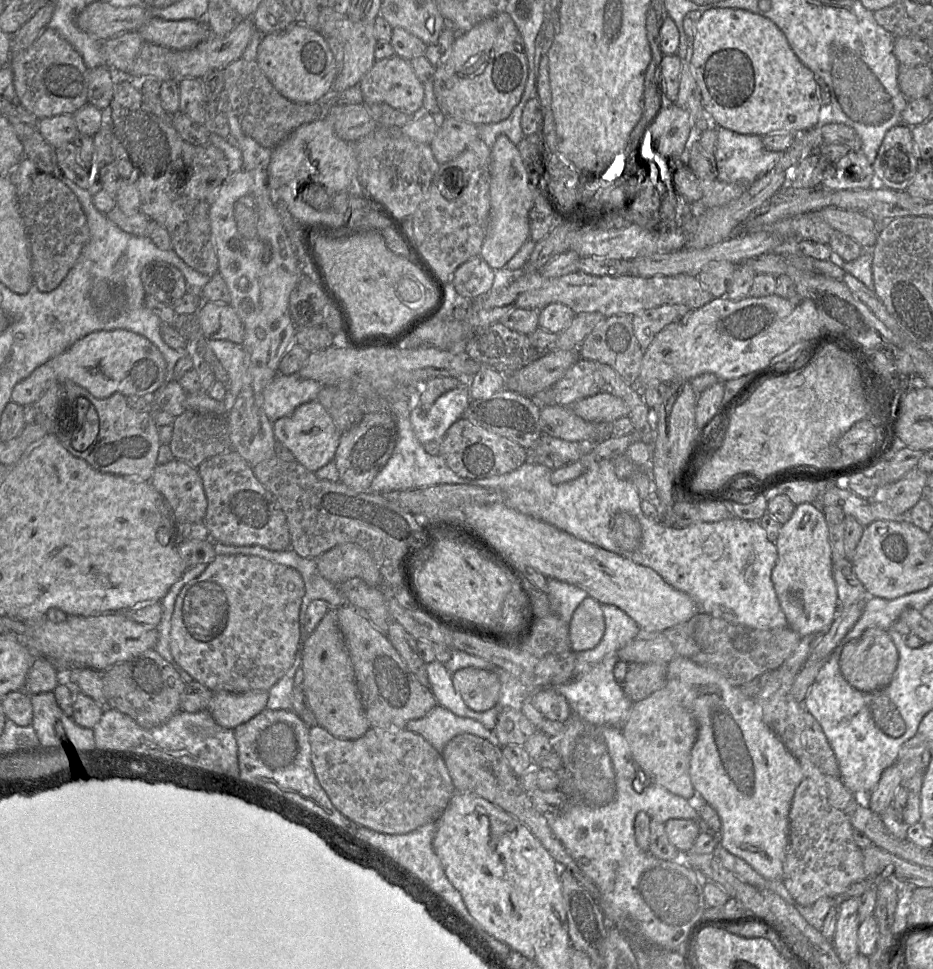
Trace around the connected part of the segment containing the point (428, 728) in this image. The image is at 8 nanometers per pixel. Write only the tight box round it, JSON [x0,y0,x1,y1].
[405,705,494,753]

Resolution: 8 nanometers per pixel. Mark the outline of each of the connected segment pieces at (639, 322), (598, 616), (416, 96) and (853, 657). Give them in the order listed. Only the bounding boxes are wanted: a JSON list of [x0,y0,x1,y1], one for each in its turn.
[[633,304,691,352],[569,596,605,652],[359,56,423,115],[839,628,898,692]]

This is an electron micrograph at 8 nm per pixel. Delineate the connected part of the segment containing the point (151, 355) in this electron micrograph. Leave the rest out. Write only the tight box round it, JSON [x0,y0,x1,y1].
[11,329,166,406]

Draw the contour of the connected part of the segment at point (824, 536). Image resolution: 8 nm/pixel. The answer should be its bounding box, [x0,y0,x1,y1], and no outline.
[771,503,839,637]

